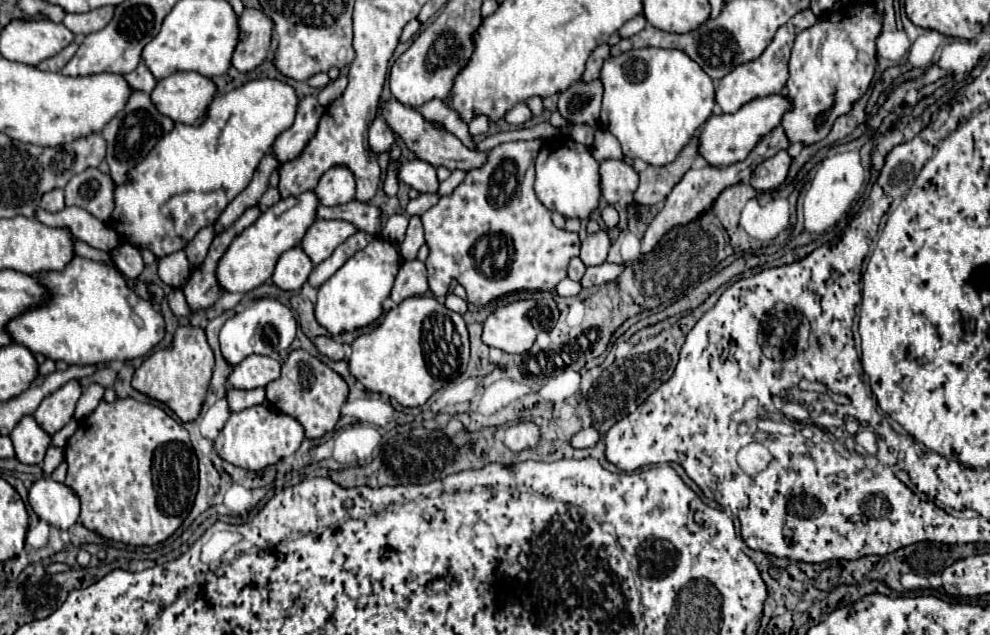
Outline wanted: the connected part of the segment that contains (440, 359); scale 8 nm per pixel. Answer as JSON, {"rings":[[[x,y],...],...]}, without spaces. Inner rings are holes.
{"rings":[[[429,295],[409,297],[401,301],[395,309],[391,309],[377,329],[357,337],[351,343],[353,353],[349,357],[349,371],[359,383],[365,385],[365,389],[389,395],[391,399],[399,401],[403,407],[421,407],[437,389],[451,383],[467,369],[469,339],[467,341],[465,339],[467,335],[461,337],[459,325],[453,321],[453,311],[441,305],[435,297]]]}

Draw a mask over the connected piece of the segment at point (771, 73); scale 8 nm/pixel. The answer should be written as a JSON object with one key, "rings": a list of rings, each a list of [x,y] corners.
{"rings":[[[811,9],[803,11],[803,13],[797,13],[793,19],[789,19],[777,33],[775,33],[775,39],[771,41],[771,45],[765,49],[765,53],[751,61],[751,63],[743,63],[739,67],[735,67],[729,75],[725,75],[719,85],[717,85],[717,91],[715,91],[715,97],[717,97],[717,103],[719,107],[723,109],[723,113],[735,113],[739,111],[745,103],[749,103],[751,99],[757,99],[757,97],[767,97],[767,95],[775,95],[775,93],[781,93],[785,83],[787,83],[787,63],[789,63],[789,55],[791,55],[791,47],[793,47],[793,39],[797,37],[797,33],[801,33],[803,29],[811,27],[813,23],[817,21],[817,17],[813,15]]]}

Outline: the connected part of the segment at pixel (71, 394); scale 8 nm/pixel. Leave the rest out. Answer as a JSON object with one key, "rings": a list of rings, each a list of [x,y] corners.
{"rings":[[[69,381],[51,395],[47,395],[35,411],[35,421],[43,431],[55,435],[61,427],[65,427],[75,413],[75,405],[81,397],[79,381]]]}

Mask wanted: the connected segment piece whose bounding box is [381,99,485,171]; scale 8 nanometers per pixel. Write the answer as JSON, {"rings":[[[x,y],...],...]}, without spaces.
{"rings":[[[397,99],[383,103],[381,115],[387,121],[387,125],[395,131],[395,135],[407,145],[407,149],[413,151],[421,161],[427,161],[433,167],[447,167],[451,171],[453,169],[471,171],[471,169],[481,167],[485,163],[485,153],[481,153],[481,151],[475,153],[475,151],[467,149],[451,131],[447,131],[445,127],[437,127],[435,123],[427,121],[419,111],[401,105]]]}

